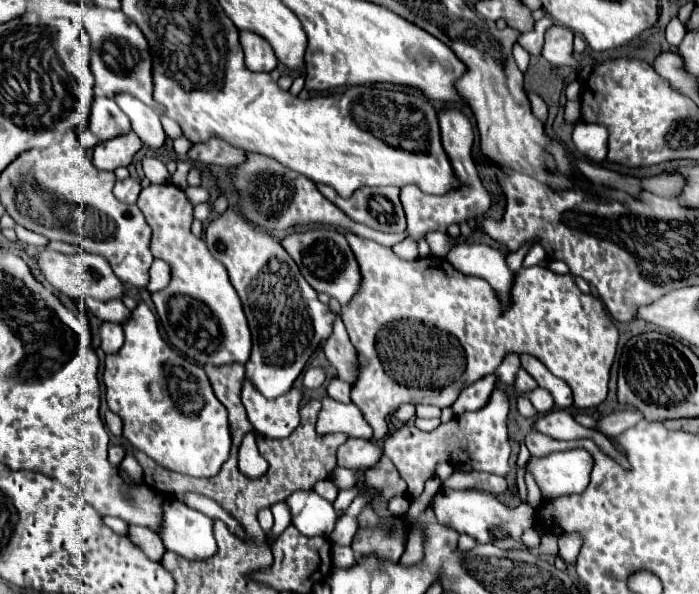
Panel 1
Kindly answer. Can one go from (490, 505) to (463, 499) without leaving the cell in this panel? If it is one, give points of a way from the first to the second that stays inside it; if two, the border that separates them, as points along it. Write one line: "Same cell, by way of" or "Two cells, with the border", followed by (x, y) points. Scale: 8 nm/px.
Same cell, by way of (477, 507)

